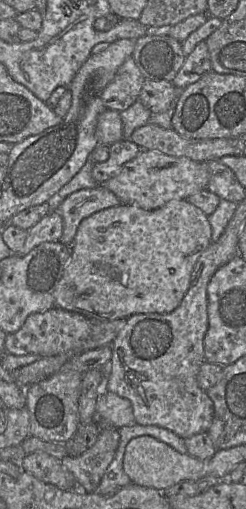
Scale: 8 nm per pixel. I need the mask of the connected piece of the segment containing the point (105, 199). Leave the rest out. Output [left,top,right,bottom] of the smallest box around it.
[55,184,122,246]

